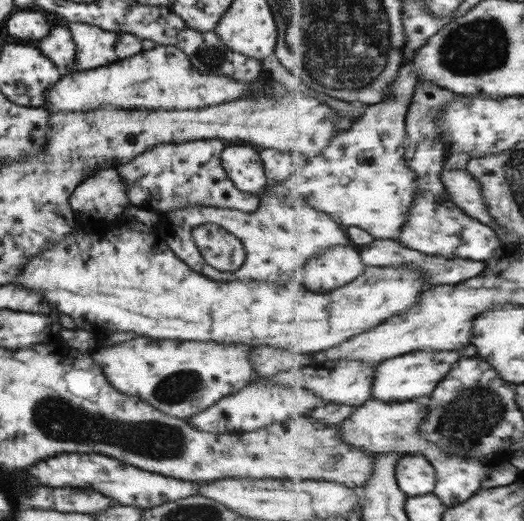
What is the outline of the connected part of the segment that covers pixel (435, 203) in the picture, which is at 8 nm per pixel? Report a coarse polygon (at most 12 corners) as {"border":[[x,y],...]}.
{"border":[[419,82],[406,116],[417,176],[397,241],[426,255],[487,262],[494,228],[441,179],[449,146],[437,114],[456,93]]}

